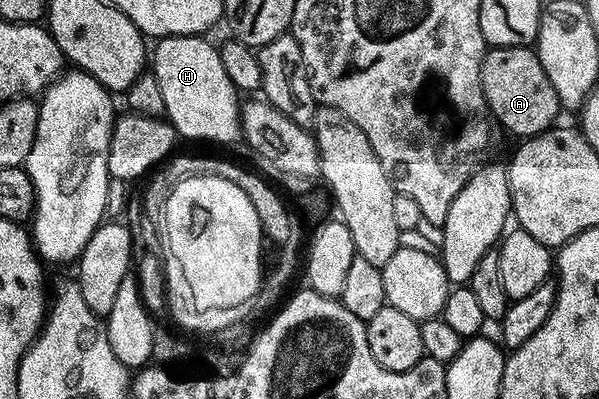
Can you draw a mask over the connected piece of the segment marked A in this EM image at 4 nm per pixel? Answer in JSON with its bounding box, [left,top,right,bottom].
[480,47,561,138]

